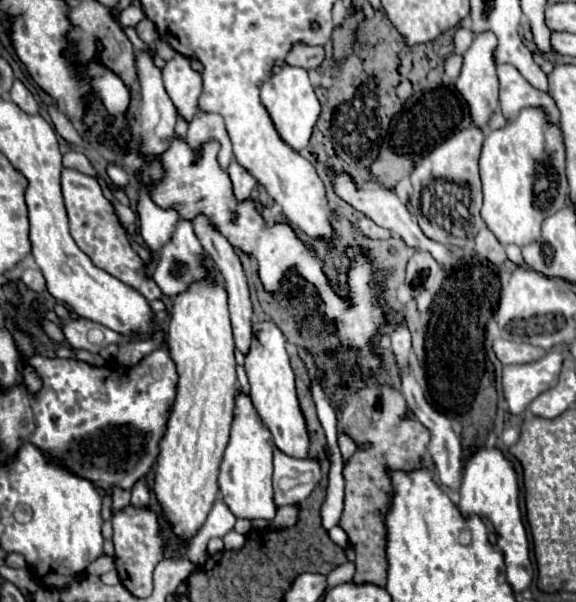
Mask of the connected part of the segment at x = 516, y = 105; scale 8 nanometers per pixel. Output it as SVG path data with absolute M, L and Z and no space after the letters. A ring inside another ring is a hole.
M499 64L497 76L501 86L499 88L501 112L507 120L513 120L521 108L539 106L539 108L547 108L547 116L551 116L551 120L559 122L559 110L551 100L551 96L547 92L535 90L513 64Z

